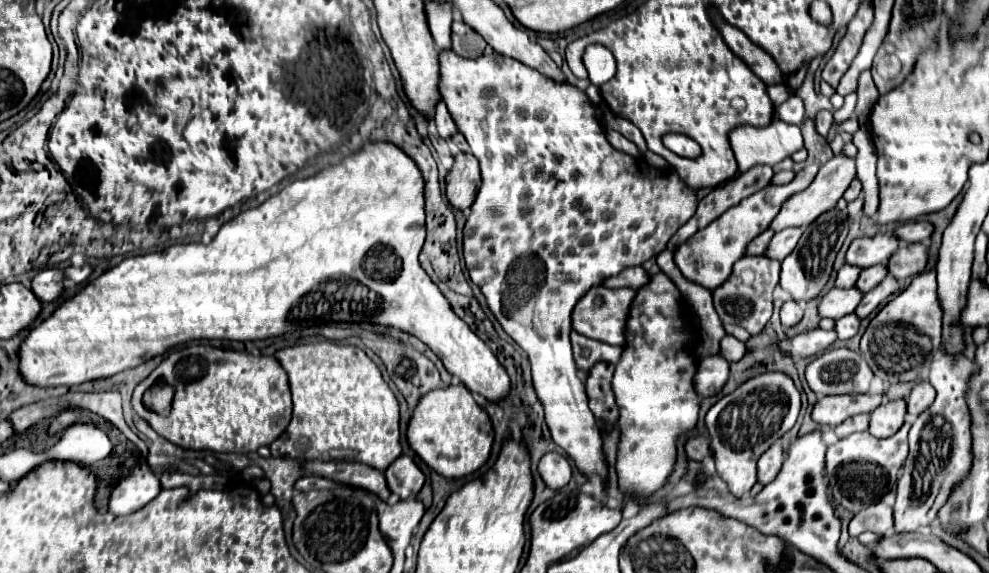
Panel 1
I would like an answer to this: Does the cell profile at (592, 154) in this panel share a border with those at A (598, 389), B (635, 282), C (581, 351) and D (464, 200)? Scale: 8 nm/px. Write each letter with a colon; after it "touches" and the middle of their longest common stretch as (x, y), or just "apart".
A: touches (588, 403)
B: touches (620, 271)
C: touches (572, 354)
D: touches (480, 179)

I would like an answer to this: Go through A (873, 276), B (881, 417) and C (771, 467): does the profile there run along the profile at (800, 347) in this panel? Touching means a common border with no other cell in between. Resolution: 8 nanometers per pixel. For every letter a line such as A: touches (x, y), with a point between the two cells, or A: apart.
A: apart
B: apart
C: apart

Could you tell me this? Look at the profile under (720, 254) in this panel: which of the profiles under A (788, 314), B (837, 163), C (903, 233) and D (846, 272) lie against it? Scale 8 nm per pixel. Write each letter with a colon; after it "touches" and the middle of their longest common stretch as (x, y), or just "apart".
A: apart
B: touches (793, 195)
C: apart
D: apart

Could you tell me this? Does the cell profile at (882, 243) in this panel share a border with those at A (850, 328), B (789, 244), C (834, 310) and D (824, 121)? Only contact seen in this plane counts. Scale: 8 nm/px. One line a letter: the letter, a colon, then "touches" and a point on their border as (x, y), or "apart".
A: apart
B: apart
C: apart
D: apart

